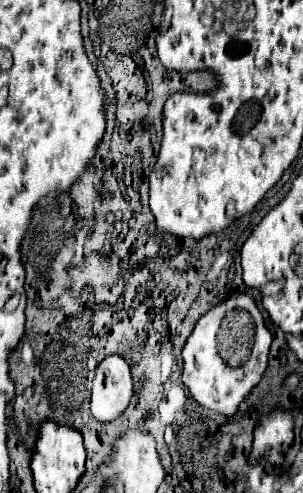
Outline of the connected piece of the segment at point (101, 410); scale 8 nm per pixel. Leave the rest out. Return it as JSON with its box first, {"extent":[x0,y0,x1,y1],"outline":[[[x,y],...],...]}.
{"extent":[91,355,133,423],"outline":[[[107,355],[97,367],[91,387],[91,413],[107,423],[117,419],[133,397],[131,365],[121,355]]]}

